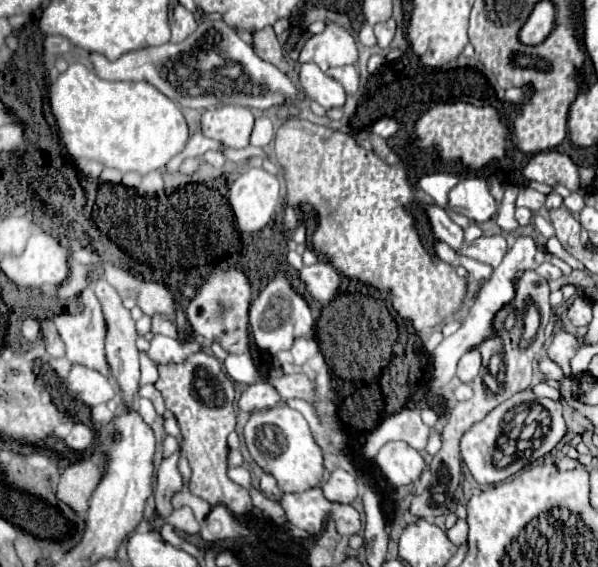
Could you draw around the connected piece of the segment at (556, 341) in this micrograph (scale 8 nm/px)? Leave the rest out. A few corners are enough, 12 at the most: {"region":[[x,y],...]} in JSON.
{"region":[[557,331],[547,355],[569,373],[569,361],[579,339]]}

